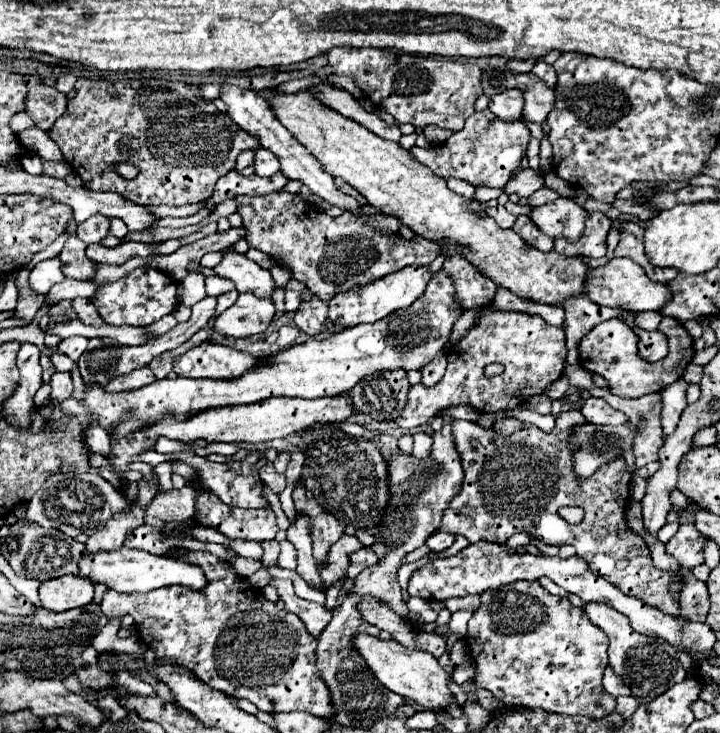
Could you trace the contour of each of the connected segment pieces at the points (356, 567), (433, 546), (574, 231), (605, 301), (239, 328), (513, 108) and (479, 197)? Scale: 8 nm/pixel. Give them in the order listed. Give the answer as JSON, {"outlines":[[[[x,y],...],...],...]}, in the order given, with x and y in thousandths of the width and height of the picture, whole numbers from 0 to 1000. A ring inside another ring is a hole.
{"outlines":[[[[503,746],[503,749],[492,752],[492,754],[486,757],[483,790],[494,790],[494,784],[497,784],[500,779],[506,779],[508,774],[517,774],[522,765],[525,765],[525,760],[522,760],[522,754],[519,754],[517,749],[508,749],[508,746]]],[[[603,727],[594,733],[592,744],[597,746],[597,752],[617,752],[631,741],[631,730],[628,727]]],[[[775,269],[767,277],[742,282],[733,296],[761,323],[783,321],[786,326],[803,326],[806,315],[811,315],[814,288],[800,274]]],[[[853,351],[836,364],[817,367],[814,400],[817,400],[819,411],[825,411],[831,416],[864,422],[864,424],[914,424],[917,416],[928,413],[928,408],[933,405],[928,400],[928,392],[922,392],[919,386],[906,386],[897,378],[894,367],[872,351],[861,351],[861,353]]],[[[333,402],[331,411],[300,435],[300,454],[314,460],[350,460],[367,454],[383,432],[381,411],[356,402]]],[[[706,121],[706,124],[694,127],[694,130],[686,130],[681,135],[678,146],[697,165],[719,165],[725,160],[725,146],[728,146],[725,135],[728,132],[722,130],[722,124]]],[[[663,255],[658,271],[665,276],[678,276],[682,271],[690,271],[699,262],[700,256]]]]}

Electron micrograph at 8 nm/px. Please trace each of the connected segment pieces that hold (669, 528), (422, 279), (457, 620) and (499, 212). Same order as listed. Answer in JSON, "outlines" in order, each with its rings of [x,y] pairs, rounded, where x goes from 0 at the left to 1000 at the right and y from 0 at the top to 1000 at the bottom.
{"outlines":[[[[928,711],[917,724],[914,724],[914,735],[925,742],[942,724],[942,711]]],[[[561,364],[544,375],[536,375],[536,381],[525,381],[522,386],[514,386],[511,392],[494,392],[489,397],[472,400],[464,408],[456,411],[458,427],[456,435],[464,443],[475,446],[492,446],[497,441],[519,441],[533,435],[550,422],[561,422],[569,413],[575,413],[592,394],[594,383],[600,381],[600,372],[594,364]]],[[[633,834],[633,836],[628,836],[628,844],[625,844],[625,861],[628,864],[636,864],[636,866],[647,866],[647,850],[650,850],[650,844],[656,842],[656,834]]],[[[689,280],[689,282],[681,282],[681,285],[675,285],[675,291],[694,307],[694,310],[700,310],[700,312],[708,312],[711,307],[714,307],[714,302],[717,302],[717,293],[711,293],[711,291],[706,291],[697,280]]]]}

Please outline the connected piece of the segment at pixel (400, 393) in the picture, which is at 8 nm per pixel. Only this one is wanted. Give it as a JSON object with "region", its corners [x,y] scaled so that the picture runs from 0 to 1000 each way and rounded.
{"region":[[[544,503],[500,517],[500,523],[494,523],[494,528],[483,536],[489,550],[517,572],[547,574],[561,558],[567,531],[569,523],[564,517],[564,506]]]}

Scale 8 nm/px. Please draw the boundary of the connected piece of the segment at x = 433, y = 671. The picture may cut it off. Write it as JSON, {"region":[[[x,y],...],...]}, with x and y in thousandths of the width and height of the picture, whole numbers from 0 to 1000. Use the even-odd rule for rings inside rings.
{"region":[[[497,866],[492,872],[492,883],[500,888],[500,894],[508,899],[511,910],[522,921],[522,926],[536,935],[542,943],[558,948],[561,954],[569,954],[581,959],[586,967],[619,967],[625,959],[631,959],[631,945],[622,940],[625,921],[611,910],[608,899],[592,888],[572,888],[542,874],[528,874],[514,866]]]}

